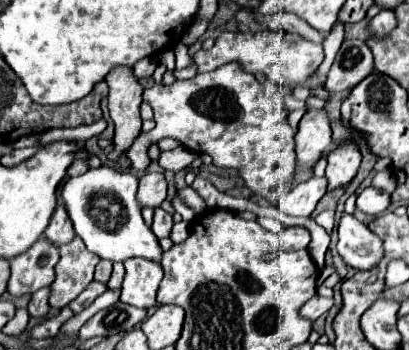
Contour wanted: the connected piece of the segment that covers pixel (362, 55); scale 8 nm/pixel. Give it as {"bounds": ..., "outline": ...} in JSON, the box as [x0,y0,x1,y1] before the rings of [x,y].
{"bounds":[326,40,374,90],"outline":[[[344,40],[328,72],[326,90],[352,90],[362,78],[374,72],[374,58],[364,40]]]}

